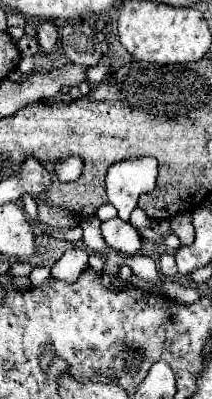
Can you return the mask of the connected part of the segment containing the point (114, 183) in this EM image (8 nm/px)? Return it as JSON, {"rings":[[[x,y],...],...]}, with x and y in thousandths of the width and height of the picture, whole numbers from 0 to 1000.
{"rings":[[[599,396],[542,406],[505,426],[505,496],[552,521],[571,551],[608,551],[608,536],[646,521],[665,486],[731,471],[741,401],[731,396]]]}

